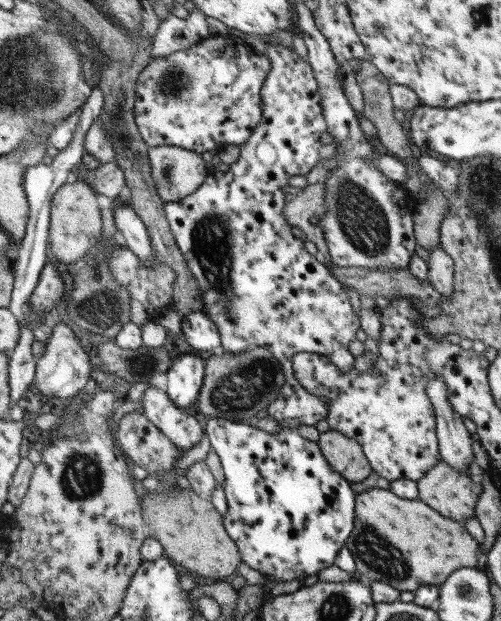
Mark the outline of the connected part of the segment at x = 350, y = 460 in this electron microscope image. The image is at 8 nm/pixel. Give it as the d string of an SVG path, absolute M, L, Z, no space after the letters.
M329 429L320 434L318 444L330 465L348 482L362 482L372 473L362 446L336 429Z

